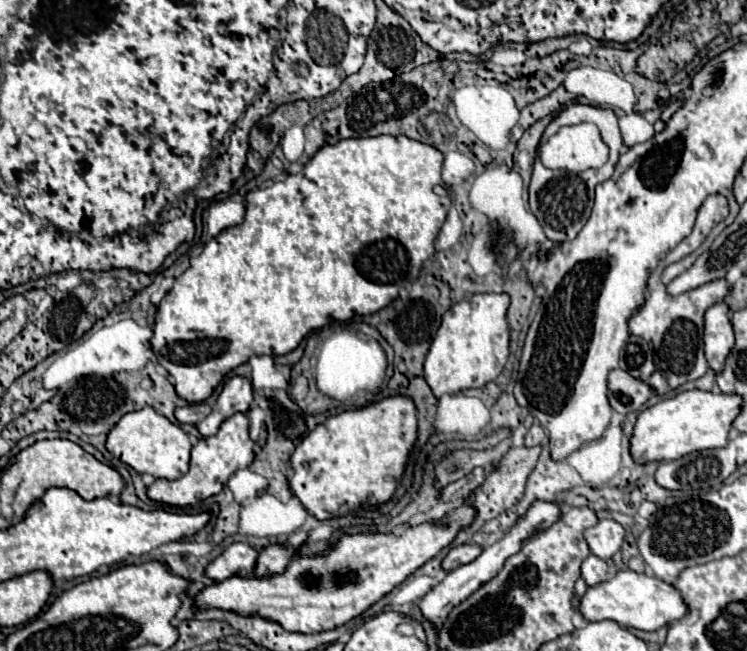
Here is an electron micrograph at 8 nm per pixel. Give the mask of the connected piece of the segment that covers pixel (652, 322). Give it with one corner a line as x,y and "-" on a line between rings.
660,265
650,273
648,283
646,283
646,301
642,307
634,311
634,315
628,321
628,327
632,335
650,339
650,343
656,349
656,355
666,365
666,369
658,369
658,371
662,373
662,377
668,381
672,389
678,389
680,385
688,381
700,379
710,369
706,365
704,347
702,347
704,311
716,301
722,301
726,293
728,293
726,279
716,279
710,285
702,285
700,289
672,297
666,291
666,285
660,280

